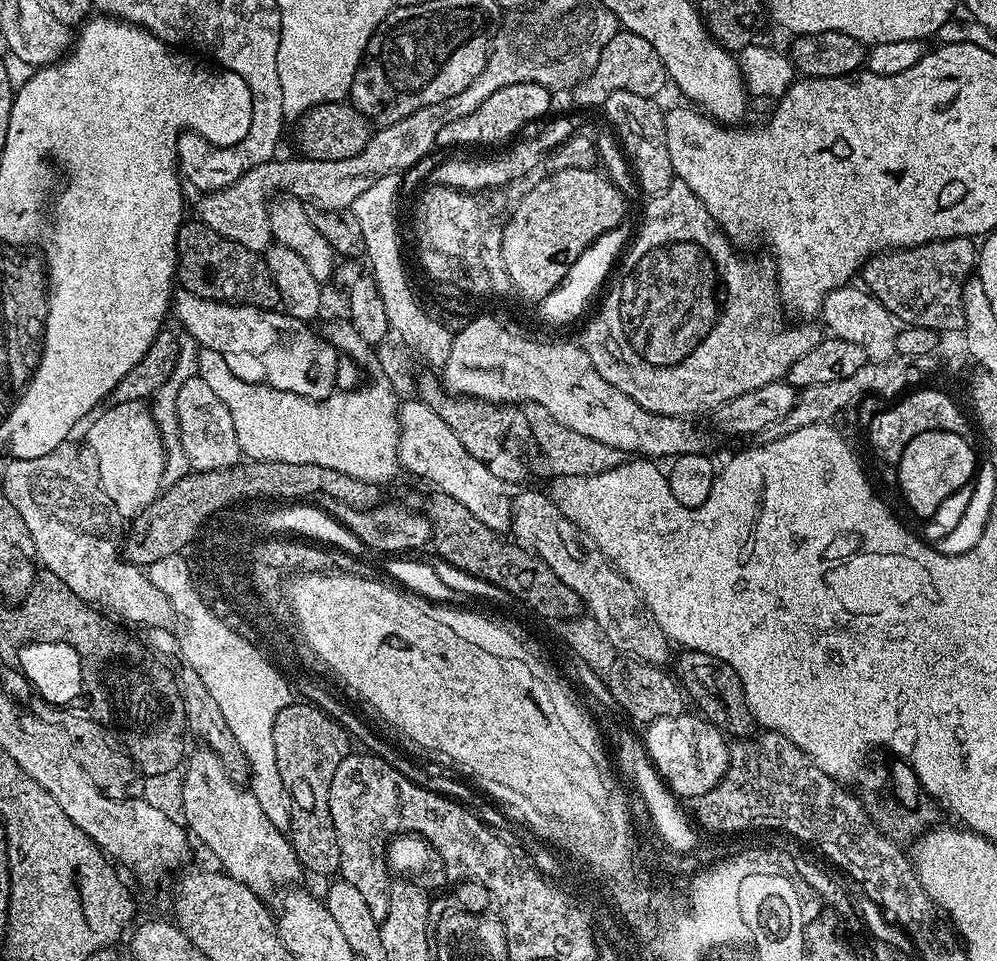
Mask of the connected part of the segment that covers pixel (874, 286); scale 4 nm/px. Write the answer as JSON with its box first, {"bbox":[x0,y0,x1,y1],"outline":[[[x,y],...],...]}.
{"bbox":[862,237,978,334],"outline":[[[973,237],[931,240],[913,248],[880,252],[862,269],[863,287],[904,326],[926,326],[938,334],[959,333],[964,327],[962,290],[978,264],[978,244]]]}

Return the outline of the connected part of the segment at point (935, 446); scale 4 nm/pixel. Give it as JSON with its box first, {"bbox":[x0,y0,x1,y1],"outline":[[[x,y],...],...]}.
{"bbox":[894,430,978,516],"outline":[[[930,430],[926,434],[918,434],[918,438],[910,441],[910,446],[902,450],[902,458],[894,466],[896,480],[900,483],[900,492],[908,496],[908,508],[916,516],[932,516],[948,499],[951,498],[952,492],[959,488],[967,489],[970,481],[977,472],[978,457],[976,452],[968,445],[969,441],[958,434],[950,434],[942,430]]]}

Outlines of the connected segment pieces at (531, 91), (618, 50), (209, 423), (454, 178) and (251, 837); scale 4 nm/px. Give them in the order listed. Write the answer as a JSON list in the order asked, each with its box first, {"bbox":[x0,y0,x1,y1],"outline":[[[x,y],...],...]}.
[{"bbox":[436,82,553,150],"outline":[[[516,82],[514,86],[502,86],[502,90],[496,90],[494,94],[490,94],[490,98],[486,98],[486,102],[482,102],[482,106],[478,106],[478,110],[474,110],[474,114],[466,114],[466,118],[458,118],[458,122],[448,122],[446,126],[442,126],[442,130],[438,130],[436,148],[440,150],[442,148],[458,148],[454,150],[464,150],[460,148],[466,147],[467,144],[507,145],[509,141],[516,138],[511,138],[511,136],[518,135],[527,124],[532,124],[535,120],[540,119],[540,121],[543,121],[549,115],[547,112],[552,108],[552,96],[553,93],[550,89],[542,86],[538,82]]]},{"bbox":[570,31,669,109],"outline":[[[617,31],[610,42],[606,42],[606,50],[602,50],[602,58],[598,58],[598,66],[586,79],[581,80],[571,89],[570,96],[580,108],[599,109],[614,94],[614,90],[630,90],[630,94],[659,97],[664,84],[669,83],[668,71],[664,68],[662,58],[658,58],[658,50],[646,42],[646,38],[638,38],[633,32]]]},{"bbox":[178,374,242,472],"outline":[[[198,374],[194,378],[186,378],[185,384],[178,390],[178,430],[189,469],[209,472],[226,470],[241,463],[242,453],[238,446],[238,434],[234,434],[230,410],[226,410],[222,398],[215,396],[214,390],[210,390],[210,385],[202,382]]]},{"bbox":[428,119,578,192],"outline":[[[549,119],[543,125],[545,128],[533,140],[528,140],[525,144],[513,143],[502,154],[490,158],[462,158],[460,156],[463,155],[458,154],[455,155],[458,156],[456,158],[446,159],[431,172],[430,179],[428,179],[429,183],[435,186],[452,187],[466,192],[489,191],[506,187],[506,184],[524,177],[535,167],[538,168],[545,155],[554,151],[560,143],[565,143],[572,136],[577,135],[578,128],[576,128],[574,121],[551,120]]]},{"bbox":[180,746,302,898],"outline":[[[200,746],[197,752],[189,751],[183,772],[184,785],[180,788],[180,800],[184,803],[183,823],[195,839],[197,836],[212,851],[223,871],[250,886],[250,890],[261,898],[268,898],[272,884],[279,890],[299,885],[296,883],[302,877],[302,869],[291,839],[266,818],[266,810],[262,810],[251,790],[239,788],[232,781],[235,780],[233,773],[224,767],[216,752],[207,746]]]}]

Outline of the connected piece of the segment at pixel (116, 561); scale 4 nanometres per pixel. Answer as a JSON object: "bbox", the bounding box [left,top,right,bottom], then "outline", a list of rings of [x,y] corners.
{"bbox":[2,442,174,625],"outline":[[[84,442],[72,443],[59,444],[50,450],[50,454],[42,454],[42,458],[9,459],[5,463],[8,465],[4,468],[2,491],[6,498],[10,498],[10,502],[14,502],[14,510],[22,514],[22,522],[26,522],[26,530],[30,530],[30,538],[36,547],[37,561],[47,571],[58,574],[58,578],[62,578],[70,590],[76,589],[81,596],[99,600],[101,604],[122,612],[123,618],[131,625],[167,625],[167,620],[172,620],[174,613],[166,594],[162,594],[150,582],[147,571],[141,565],[129,564],[122,555],[122,537],[126,532],[126,524],[100,484],[98,466],[91,448]]]}

